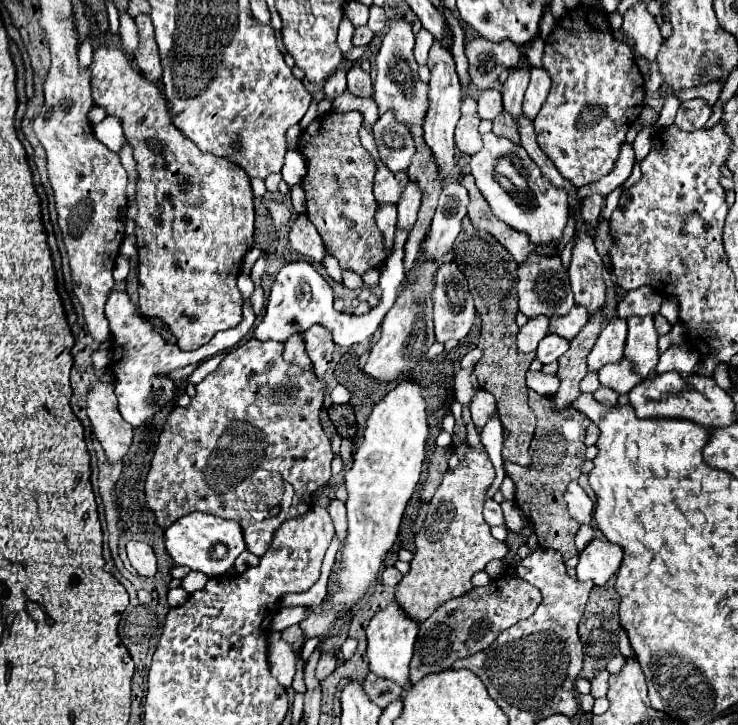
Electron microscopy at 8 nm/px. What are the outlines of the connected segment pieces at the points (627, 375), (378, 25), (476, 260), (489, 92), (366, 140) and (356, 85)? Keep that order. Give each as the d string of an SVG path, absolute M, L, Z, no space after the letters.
M622 357L622 363L610 363L610 365L604 365L600 371L598 371L598 379L604 387L610 387L614 389L618 395L624 395L628 393L632 387L636 387L642 379L640 375L636 375L630 367L632 363Z
M372 5L372 7L370 7L370 21L368 21L370 31L372 31L374 35L378 35L378 33L382 33L384 25L386 25L386 13L384 13L384 9Z
M468 219L462 223L462 231L454 241L452 247L454 261L464 273L468 281L468 291L474 297L476 311L482 319L480 339L478 347L484 351L482 359L476 363L474 373L478 377L478 383L482 389L490 391L496 397L496 407L500 421L504 425L504 431L508 437L504 437L502 457L504 461L530 467L532 459L528 455L528 447L534 435L536 417L528 407L528 387L526 387L526 371L536 357L534 353L522 353L516 347L516 269L518 263L512 259L512 255L486 231L478 231L470 225Z
M486 89L478 97L478 115L482 119L494 119L502 111L502 95L496 89Z
M362 126L359 131L359 138L362 145L368 149L368 153L374 155L374 159L378 159L378 157L376 157L376 145L374 145L374 141L372 141L372 133L370 133L370 130Z
M358 63L348 69L348 91L358 97L372 97L370 73L362 71L362 67Z

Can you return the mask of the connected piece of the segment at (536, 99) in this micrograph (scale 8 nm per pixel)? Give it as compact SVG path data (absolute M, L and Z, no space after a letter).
M534 67L532 75L530 75L530 85L526 89L524 95L524 115L528 115L528 119L534 119L540 111L540 107L544 105L544 99L548 97L550 91L550 79L548 73L544 71L544 67Z

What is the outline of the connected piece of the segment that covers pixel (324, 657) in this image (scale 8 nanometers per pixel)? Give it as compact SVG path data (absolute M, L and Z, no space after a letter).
M322 653L322 655L320 655L320 663L318 663L318 667L316 667L316 677L318 677L318 681L326 679L326 677L336 669L336 665L338 665L338 657L336 657L334 653Z

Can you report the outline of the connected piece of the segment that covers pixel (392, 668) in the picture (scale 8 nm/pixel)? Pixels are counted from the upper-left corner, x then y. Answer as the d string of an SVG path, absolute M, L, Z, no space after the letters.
M392 601L388 607L380 609L372 617L372 621L368 623L368 629L366 629L366 635L368 635L366 657L368 657L370 671L376 673L376 675L382 675L386 679L396 681L402 689L408 689L410 687L410 683L408 683L408 665L410 665L410 659L412 659L418 627L420 625L412 617L408 617L406 611L396 601Z

